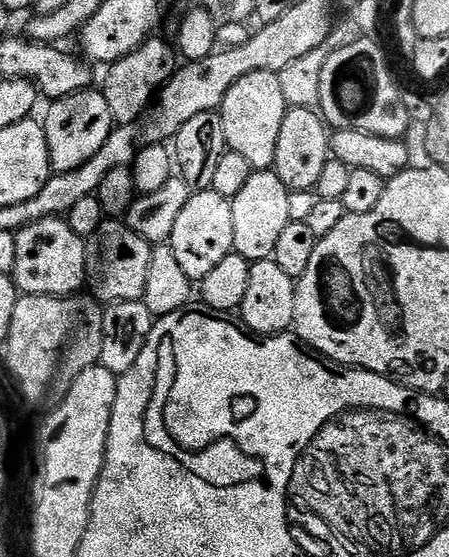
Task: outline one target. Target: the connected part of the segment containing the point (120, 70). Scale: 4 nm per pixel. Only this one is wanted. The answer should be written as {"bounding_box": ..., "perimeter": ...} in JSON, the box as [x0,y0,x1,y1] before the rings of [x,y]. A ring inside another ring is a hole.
{"bounding_box":[100,38,176,125],"perimeter":[[[151,38],[143,42],[132,54],[113,61],[105,69],[106,81],[100,84],[100,90],[108,102],[108,110],[112,110],[115,125],[136,122],[140,114],[153,102],[158,91],[170,81],[176,71],[176,48],[166,40]]]}

